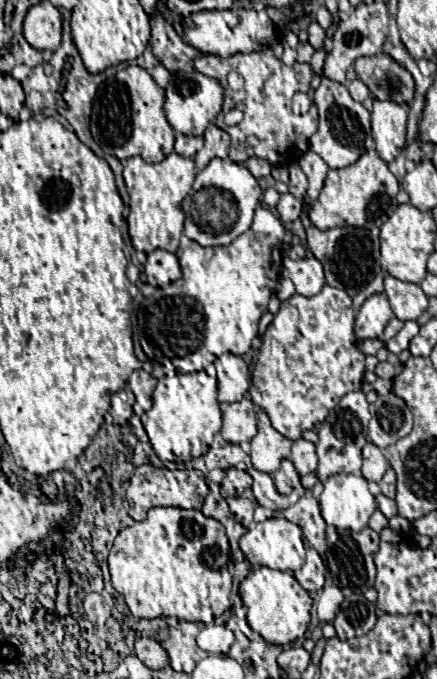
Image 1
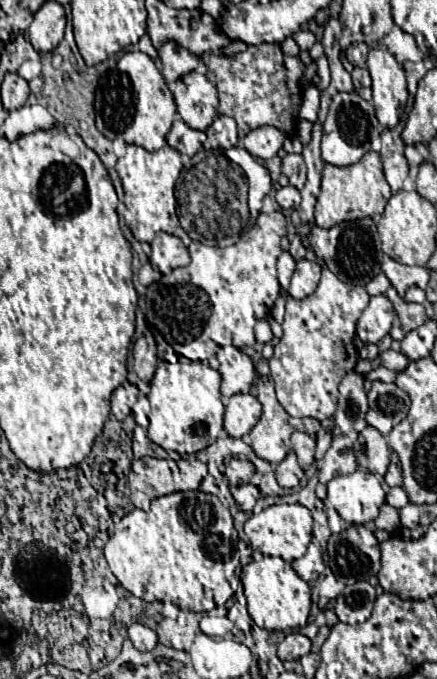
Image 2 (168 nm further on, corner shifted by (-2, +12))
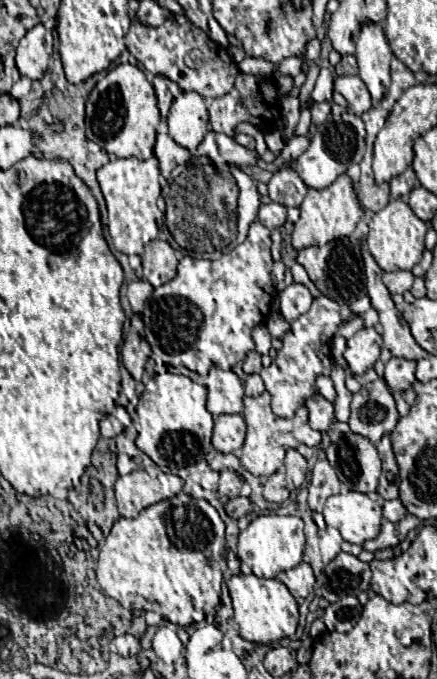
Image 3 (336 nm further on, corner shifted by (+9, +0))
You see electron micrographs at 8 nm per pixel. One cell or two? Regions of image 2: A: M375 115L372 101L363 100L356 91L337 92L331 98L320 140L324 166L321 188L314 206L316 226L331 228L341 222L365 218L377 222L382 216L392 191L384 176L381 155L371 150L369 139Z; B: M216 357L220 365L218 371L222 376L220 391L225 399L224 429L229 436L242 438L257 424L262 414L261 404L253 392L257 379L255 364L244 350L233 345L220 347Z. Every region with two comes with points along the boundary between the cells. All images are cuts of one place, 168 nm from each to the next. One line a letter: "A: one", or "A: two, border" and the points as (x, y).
A: two, border (371, 150), (367, 151), (355, 163), (349, 165), (339, 166), (327, 161), (324, 162)
B: two, border (252, 392), (235, 393), (224, 398)

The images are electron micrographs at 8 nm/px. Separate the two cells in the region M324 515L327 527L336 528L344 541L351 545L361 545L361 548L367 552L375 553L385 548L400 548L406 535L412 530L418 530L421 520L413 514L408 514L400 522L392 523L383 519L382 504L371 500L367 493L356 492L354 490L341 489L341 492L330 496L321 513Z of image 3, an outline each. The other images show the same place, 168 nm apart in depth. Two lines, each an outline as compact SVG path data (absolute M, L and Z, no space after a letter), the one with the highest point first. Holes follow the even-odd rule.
M345 488L326 499L321 514L327 527L336 528L351 545L376 538L383 521L382 504L371 500L367 493Z
M408 514L400 522L392 523L383 519L380 533L374 539L366 540L361 544L361 548L367 552L375 553L385 548L400 548L406 535L412 530L418 530L421 520L413 514Z

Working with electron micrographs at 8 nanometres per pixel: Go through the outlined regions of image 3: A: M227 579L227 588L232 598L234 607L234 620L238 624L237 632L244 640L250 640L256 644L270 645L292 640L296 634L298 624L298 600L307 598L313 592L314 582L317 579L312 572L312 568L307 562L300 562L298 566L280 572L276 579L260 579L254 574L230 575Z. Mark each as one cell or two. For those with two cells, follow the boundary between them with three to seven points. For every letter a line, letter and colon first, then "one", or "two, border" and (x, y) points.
A: two, border (276, 579), (287, 589), (297, 600)

